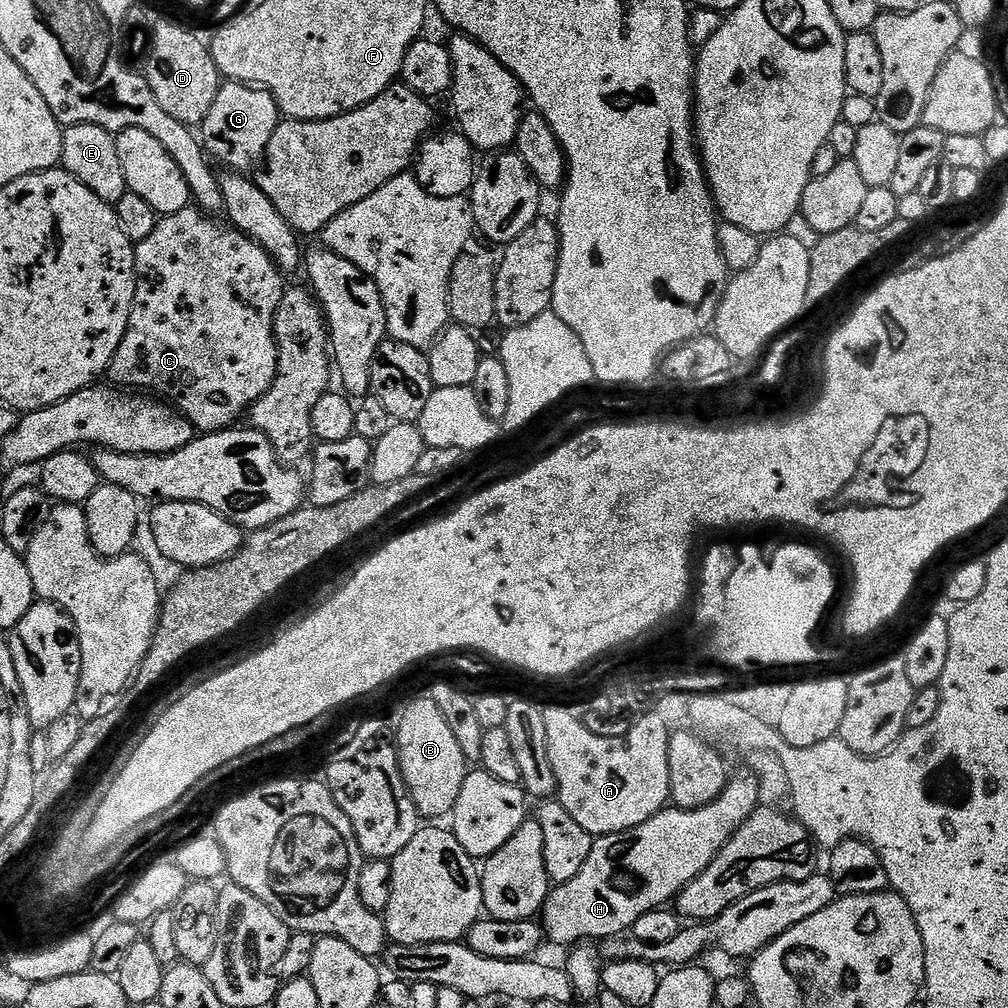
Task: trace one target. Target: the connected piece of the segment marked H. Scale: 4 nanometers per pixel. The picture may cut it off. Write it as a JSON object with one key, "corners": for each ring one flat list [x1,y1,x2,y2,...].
{"corners":[[733,775,725,786,724,793,706,806,665,806,658,814,630,830,595,837,590,858,586,858,582,870,578,870,578,875,570,878,570,882,555,885,549,891,548,901,542,909,545,937,556,944,576,946,581,942,596,942,592,940,603,942,627,933,634,926,634,922,642,918,642,914,650,914,650,910,671,905,691,880,697,880,702,870,706,870,706,866,714,862,714,858,724,849,726,842,742,826,742,822,746,822,746,818,750,818,750,814,754,814,761,804,759,778]]}

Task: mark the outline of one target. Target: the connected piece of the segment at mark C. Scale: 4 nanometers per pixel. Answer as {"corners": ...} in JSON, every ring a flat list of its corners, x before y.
{"corners":[[189,206,178,210,178,214,157,219,154,230,145,240,135,245,136,250,136,293,132,303,132,313,126,334,110,362,107,375,112,376,111,383,116,386,127,386,132,390,151,390,161,397,170,398,171,403,179,408,193,428,201,433,219,432,227,430,237,423,240,415,247,413,253,404,266,394,276,377,279,350,276,348,276,332,272,328,272,319,278,310,278,302,282,302,286,287,285,277,277,267,273,256,264,249,258,241,233,226,229,226,223,219,213,219,209,213,196,206]]}

